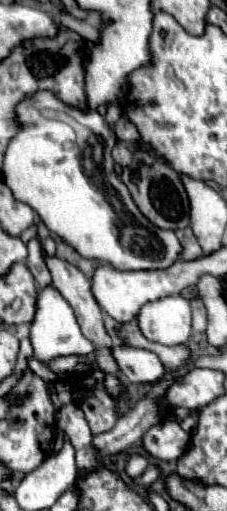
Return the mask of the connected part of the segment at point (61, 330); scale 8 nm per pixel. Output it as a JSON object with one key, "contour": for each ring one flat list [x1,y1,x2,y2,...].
{"contour":[[46,285,38,291,36,315,30,327,30,343,34,347,34,357,44,365,48,365,56,357,94,353,94,345,82,335,72,307,68,305,68,301,60,295,60,291,54,285]]}

